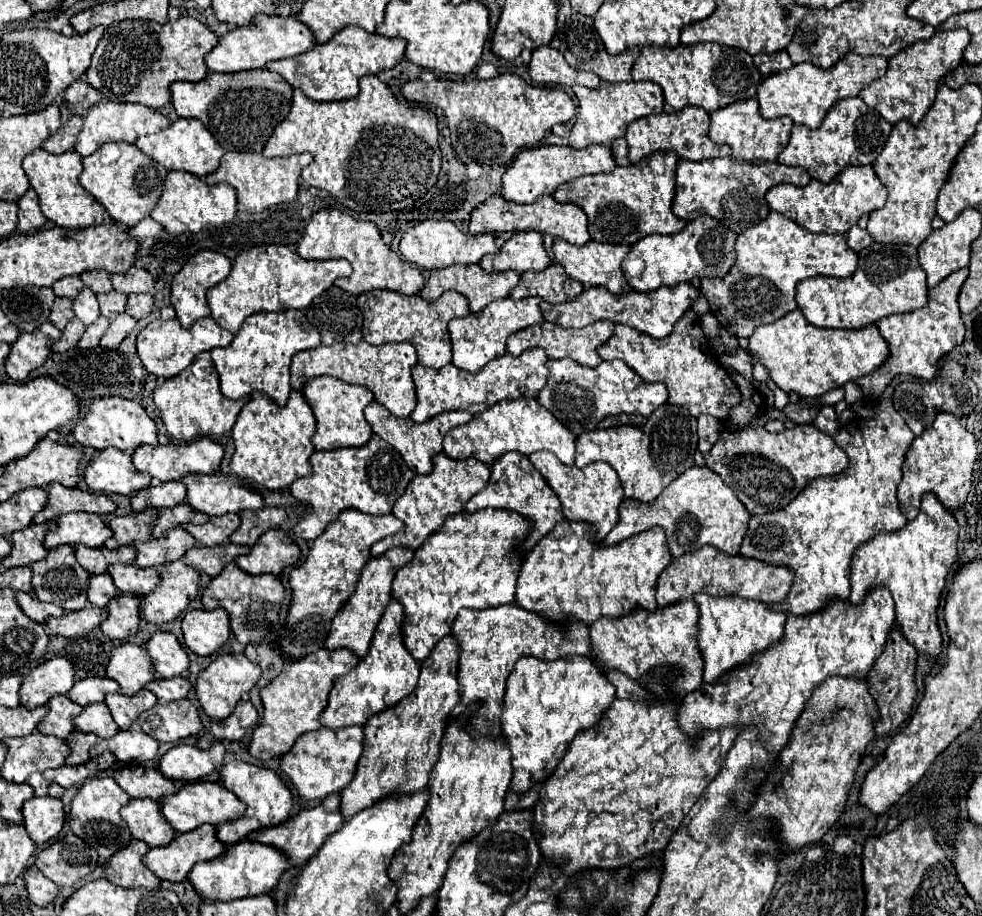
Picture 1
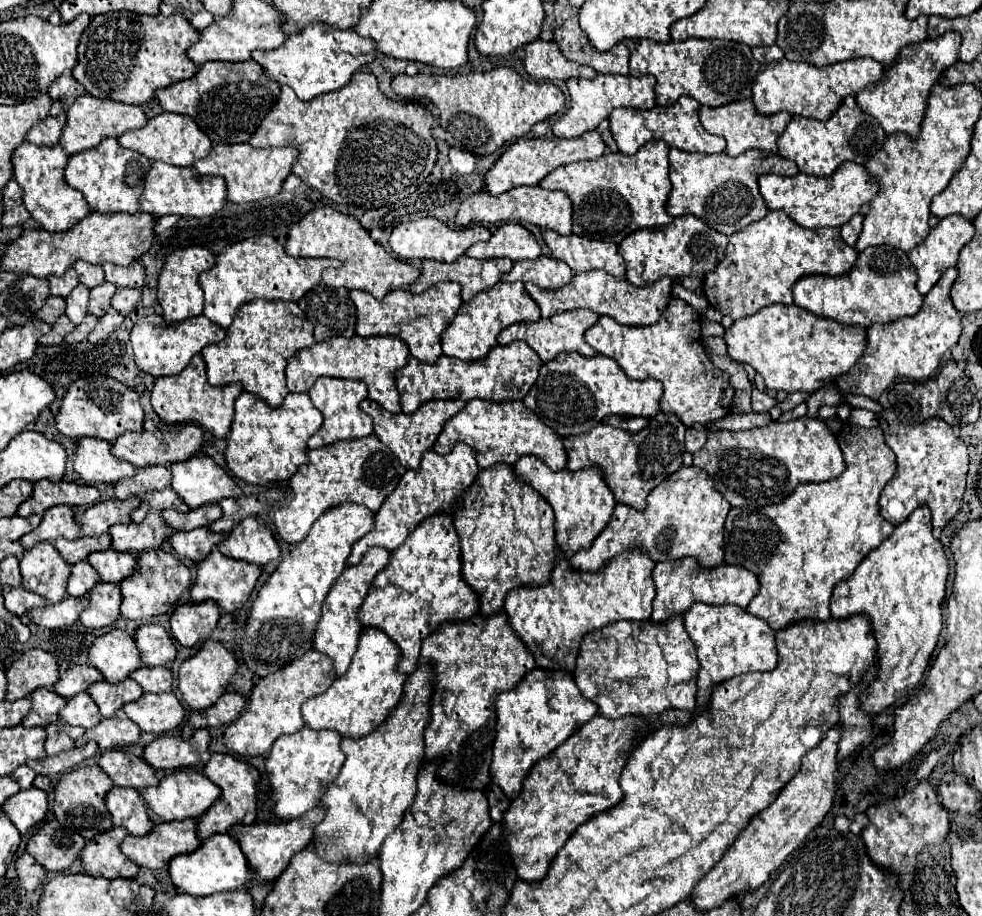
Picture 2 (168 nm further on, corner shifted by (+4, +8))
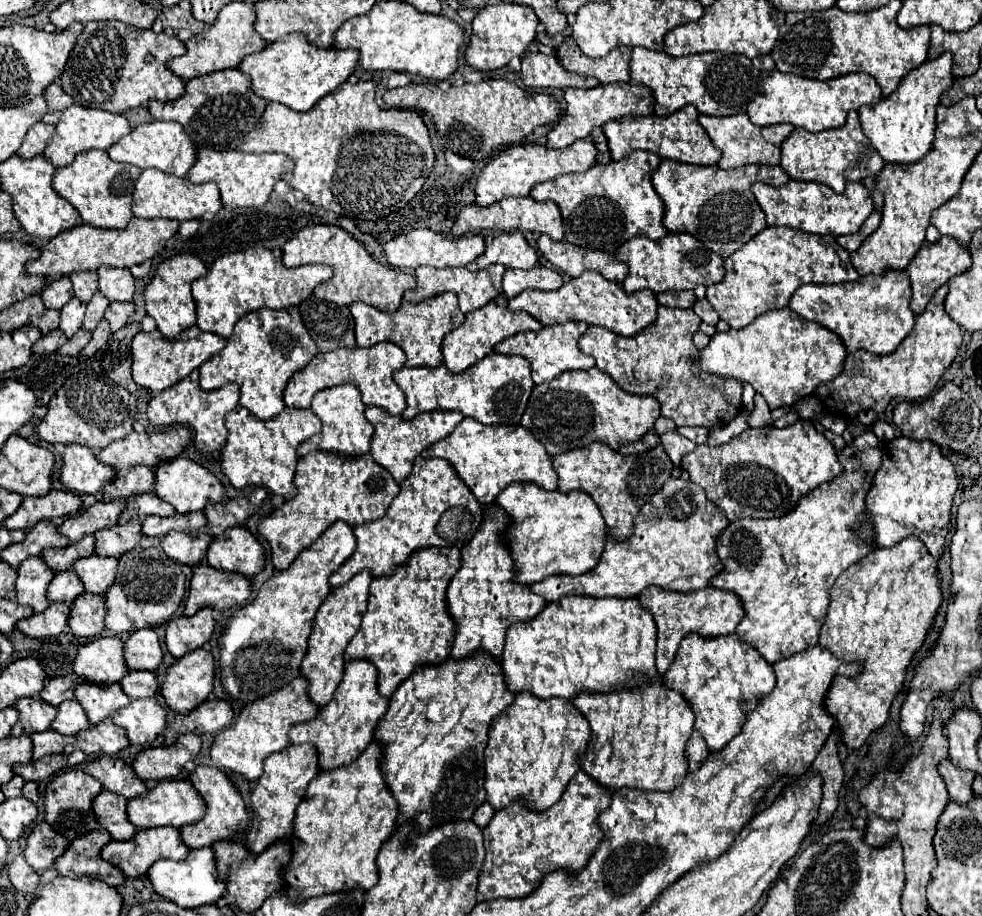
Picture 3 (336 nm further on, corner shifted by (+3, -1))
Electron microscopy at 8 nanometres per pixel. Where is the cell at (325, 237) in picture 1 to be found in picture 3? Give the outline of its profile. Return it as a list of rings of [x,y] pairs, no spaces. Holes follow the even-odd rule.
[[[316,224],[302,228],[292,240],[286,242],[282,250],[282,262],[286,266],[302,266],[302,264],[328,264],[334,268],[334,276],[314,288],[314,296],[326,302],[350,306],[352,302],[360,300],[366,302],[382,312],[396,312],[402,294],[408,288],[416,288],[416,278],[412,274],[406,274],[396,268],[386,268],[380,262],[376,262],[360,242],[352,238],[346,230],[330,224]]]

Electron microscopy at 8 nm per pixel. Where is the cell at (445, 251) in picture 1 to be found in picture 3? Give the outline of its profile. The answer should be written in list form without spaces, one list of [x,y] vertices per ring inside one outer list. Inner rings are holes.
[[[412,230],[404,236],[398,236],[384,244],[384,254],[390,266],[400,270],[414,270],[418,266],[434,266],[434,268],[452,268],[452,266],[466,266],[474,262],[484,252],[484,238],[480,234],[464,236],[464,238],[446,238],[432,230]]]

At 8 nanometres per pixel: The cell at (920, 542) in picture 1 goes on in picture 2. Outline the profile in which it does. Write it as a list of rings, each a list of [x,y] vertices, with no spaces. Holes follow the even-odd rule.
[[[915,509],[895,531],[873,549],[855,573],[835,585],[831,597],[831,615],[847,617],[855,613],[871,615],[875,639],[879,643],[879,673],[861,695],[863,711],[877,715],[901,697],[911,695],[923,681],[929,657],[937,647],[941,621],[941,601],[945,595],[949,561],[937,537],[933,537],[931,511]]]

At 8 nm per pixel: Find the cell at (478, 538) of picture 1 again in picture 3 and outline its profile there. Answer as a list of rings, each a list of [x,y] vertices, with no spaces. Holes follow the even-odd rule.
[[[424,548],[412,554],[408,564],[398,566],[388,578],[374,578],[370,584],[368,610],[362,616],[362,626],[356,636],[348,642],[344,650],[344,660],[368,660],[378,670],[378,690],[382,696],[390,698],[394,690],[404,682],[414,668],[424,664],[442,664],[452,648],[454,640],[454,622],[446,610],[446,588],[452,576],[460,568],[460,550],[458,548]]]

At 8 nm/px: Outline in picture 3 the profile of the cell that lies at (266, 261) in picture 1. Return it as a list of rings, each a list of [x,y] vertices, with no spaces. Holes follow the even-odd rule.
[[[248,248],[218,258],[206,276],[192,282],[192,296],[196,302],[196,326],[204,332],[214,332],[222,338],[230,338],[234,324],[248,312],[270,308],[280,310],[304,302],[312,290],[332,278],[332,268],[324,264],[310,264],[298,268],[286,268],[266,248]]]

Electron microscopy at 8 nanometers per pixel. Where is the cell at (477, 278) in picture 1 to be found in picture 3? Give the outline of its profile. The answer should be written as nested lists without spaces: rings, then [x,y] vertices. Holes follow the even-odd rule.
[[[494,264],[494,266],[488,266],[484,270],[476,270],[476,272],[470,272],[468,268],[446,268],[446,270],[438,270],[438,268],[422,266],[422,268],[416,268],[416,282],[418,282],[416,288],[404,292],[404,298],[408,302],[422,302],[422,300],[432,298],[432,296],[438,296],[442,292],[454,292],[458,296],[460,310],[464,314],[468,314],[468,312],[472,312],[476,308],[482,308],[492,298],[496,298],[496,296],[502,294],[502,276],[504,276],[504,272],[506,272],[506,268],[502,264]]]

